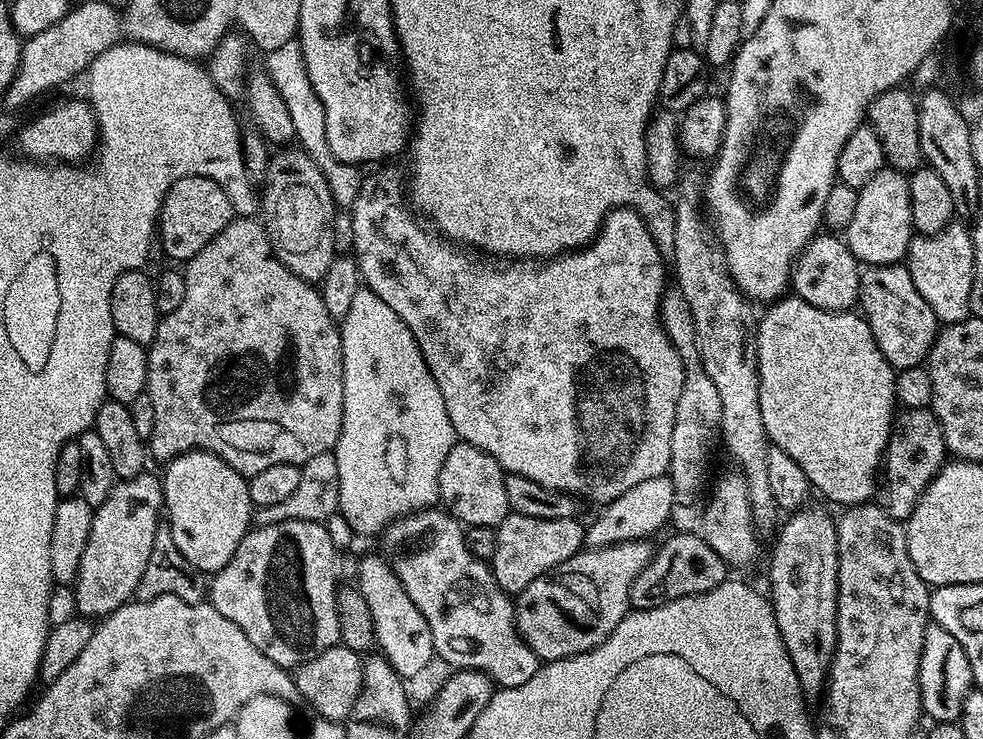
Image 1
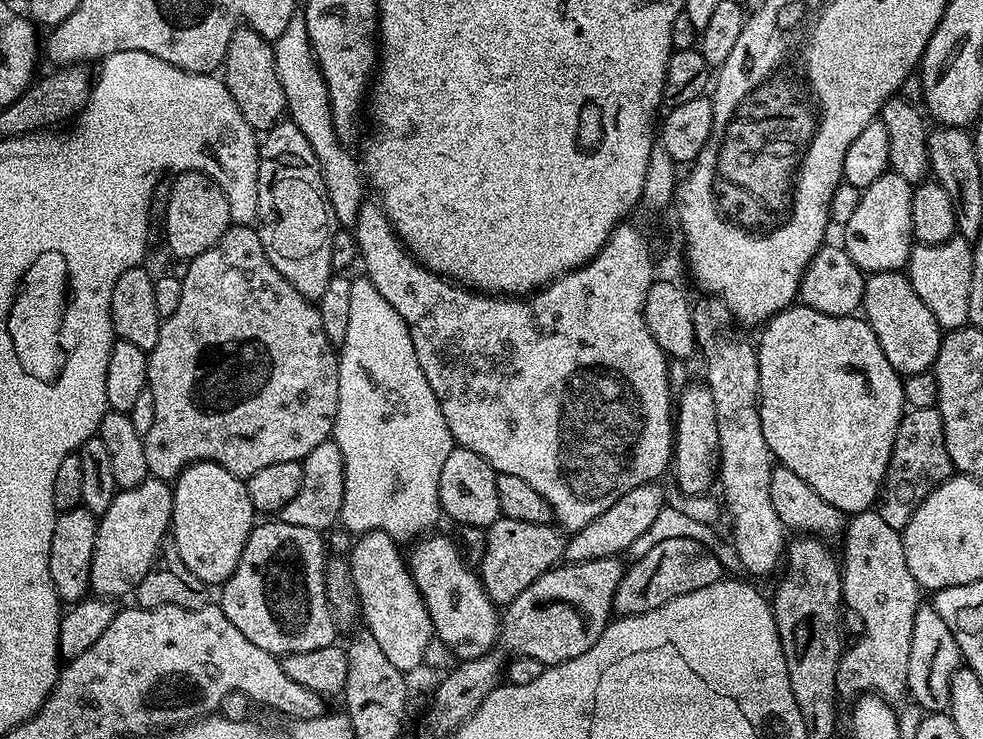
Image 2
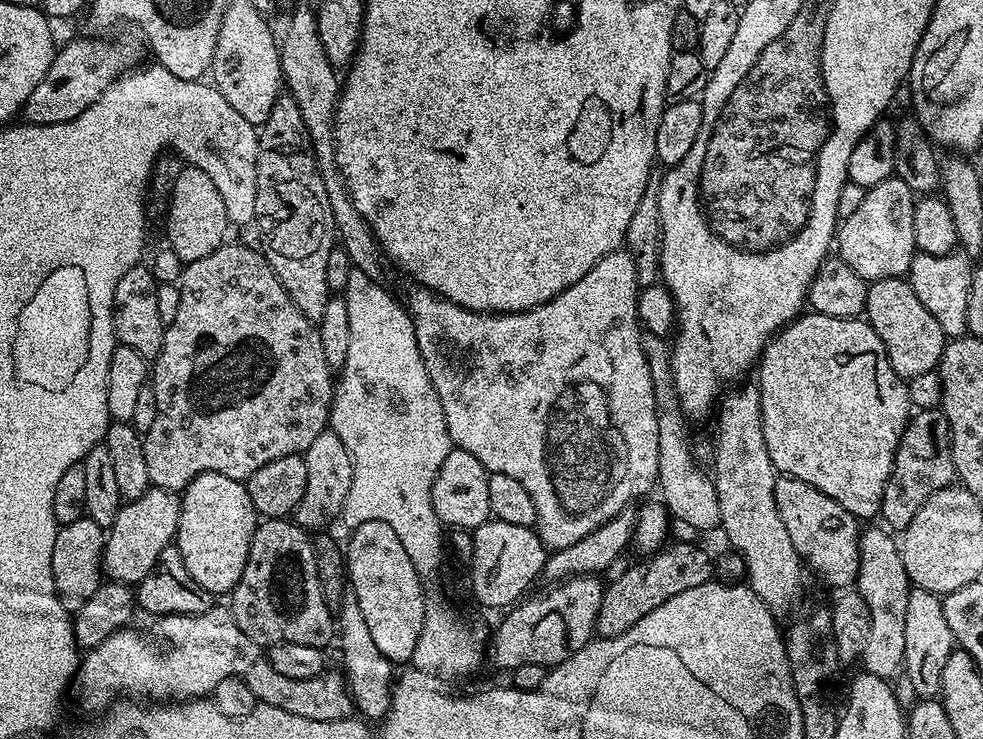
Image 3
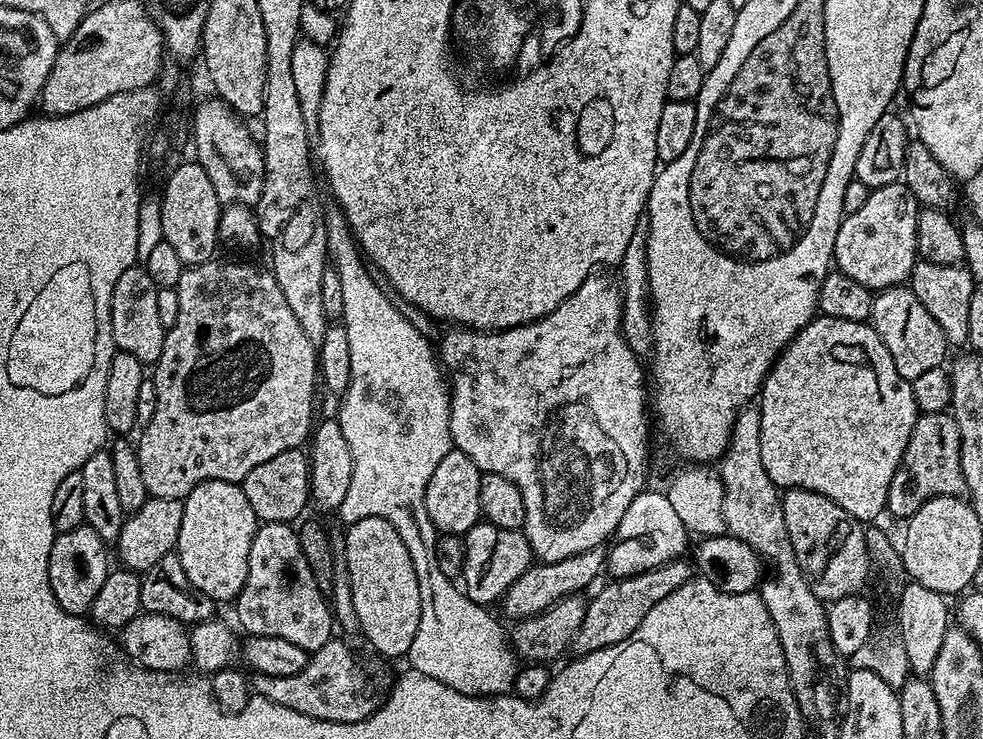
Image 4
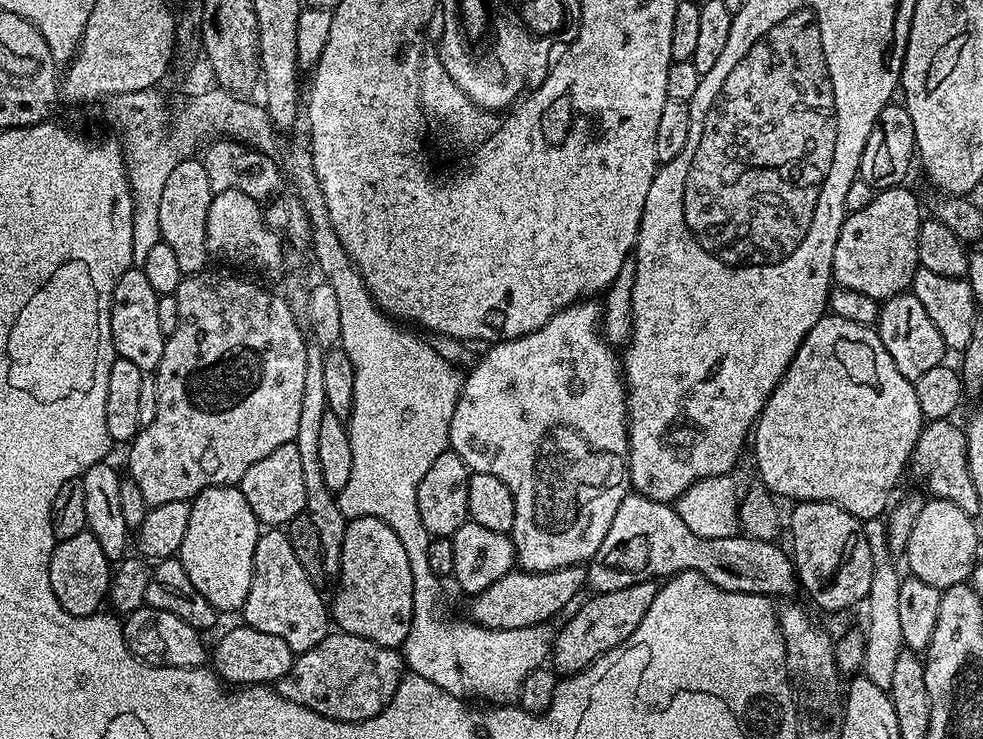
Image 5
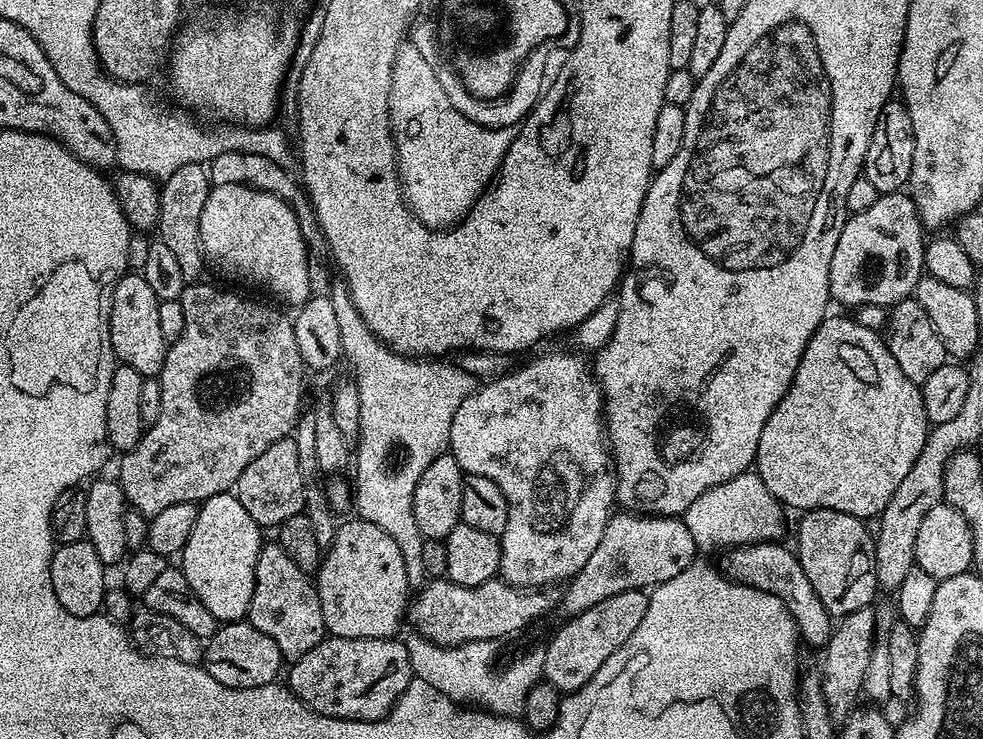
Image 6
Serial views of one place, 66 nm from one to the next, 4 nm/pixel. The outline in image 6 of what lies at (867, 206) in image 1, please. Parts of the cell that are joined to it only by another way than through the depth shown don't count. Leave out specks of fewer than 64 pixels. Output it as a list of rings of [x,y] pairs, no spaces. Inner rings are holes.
[[[903,191],[886,192],[881,194],[878,202],[870,206],[870,210],[862,210],[849,215],[842,226],[842,234],[838,234],[838,246],[834,246],[834,258],[830,258],[830,286],[831,299],[845,304],[849,310],[862,306],[891,306],[900,300],[907,300],[915,293],[916,283],[924,270],[924,245],[926,243],[926,229],[920,223],[920,216],[911,195]]]

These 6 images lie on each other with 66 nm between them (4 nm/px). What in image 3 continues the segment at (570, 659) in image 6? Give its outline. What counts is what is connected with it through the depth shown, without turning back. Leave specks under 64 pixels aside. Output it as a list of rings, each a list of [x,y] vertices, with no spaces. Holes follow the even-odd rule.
[[[672,544],[640,558],[637,564],[632,564],[613,584],[609,583],[604,590],[602,606],[598,610],[596,619],[595,635],[603,638],[605,636],[617,636],[634,622],[642,622],[650,610],[662,606],[674,594],[682,594],[682,590],[694,590],[694,586],[702,586],[709,583],[714,576],[714,560],[708,557],[704,548],[696,544]]]

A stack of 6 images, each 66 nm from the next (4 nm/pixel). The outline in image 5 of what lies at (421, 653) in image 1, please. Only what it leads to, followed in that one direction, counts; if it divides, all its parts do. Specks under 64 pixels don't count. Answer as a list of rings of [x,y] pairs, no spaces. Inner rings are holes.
[[[369,516],[347,521],[338,581],[340,585],[336,588],[336,597],[330,600],[330,616],[335,627],[339,631],[349,632],[351,636],[373,640],[378,646],[399,649],[406,634],[410,634],[412,625],[414,574],[410,574],[410,558],[406,558],[406,549],[402,547],[398,534],[394,534],[386,522]]]

